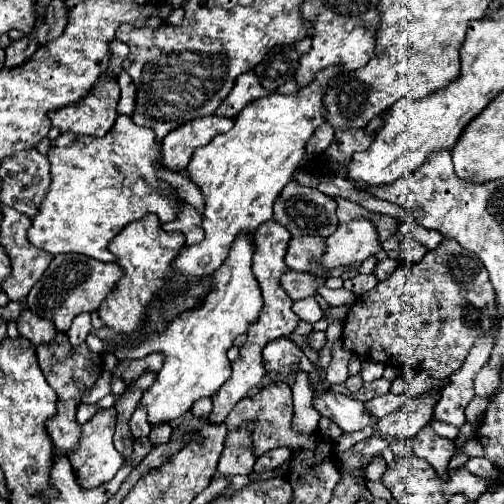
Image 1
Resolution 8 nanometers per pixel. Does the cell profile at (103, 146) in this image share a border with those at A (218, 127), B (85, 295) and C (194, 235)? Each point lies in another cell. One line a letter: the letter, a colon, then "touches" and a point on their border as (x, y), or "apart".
A: touches (160, 153)
B: touches (84, 255)
C: touches (174, 216)

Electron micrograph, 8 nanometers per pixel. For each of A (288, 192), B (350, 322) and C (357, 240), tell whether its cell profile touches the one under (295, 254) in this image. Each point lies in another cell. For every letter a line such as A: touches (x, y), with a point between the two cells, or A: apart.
A: touches (309, 235)
B: apart
C: touches (319, 257)

